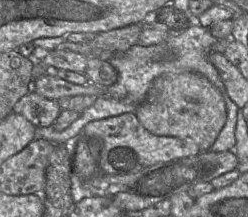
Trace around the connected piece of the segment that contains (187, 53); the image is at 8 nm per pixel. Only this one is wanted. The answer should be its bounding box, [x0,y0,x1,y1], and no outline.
[35,18,224,150]

